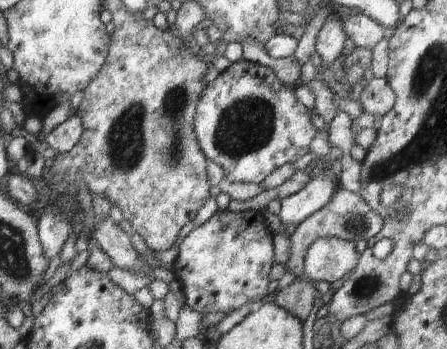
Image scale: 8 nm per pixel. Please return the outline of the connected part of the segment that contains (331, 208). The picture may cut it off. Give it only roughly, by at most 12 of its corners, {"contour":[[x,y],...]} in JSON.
{"contour":[[336,185],[330,202],[298,225],[286,271],[305,278],[316,238],[372,240],[384,220],[360,196]]}

